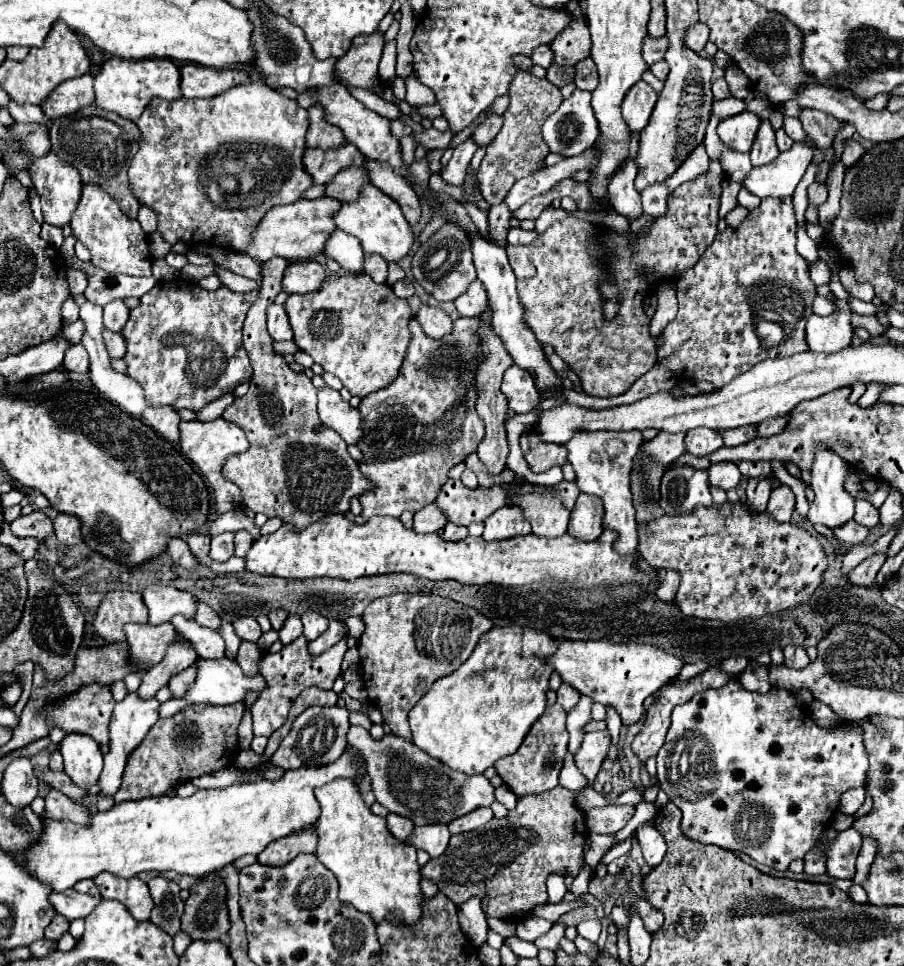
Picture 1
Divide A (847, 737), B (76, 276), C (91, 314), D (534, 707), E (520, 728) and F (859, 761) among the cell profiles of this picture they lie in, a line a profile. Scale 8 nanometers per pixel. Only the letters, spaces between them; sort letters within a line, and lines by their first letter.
A F
B
C
D E

